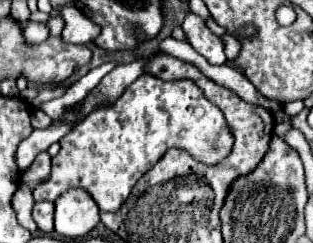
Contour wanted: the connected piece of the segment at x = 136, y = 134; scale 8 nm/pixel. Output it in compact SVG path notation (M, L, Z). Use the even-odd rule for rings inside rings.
M142 75L120 95L110 107L94 109L82 123L78 123L70 133L60 139L60 153L52 157L52 171L46 181L34 187L34 201L56 201L68 189L84 189L92 195L100 211L118 211L124 199L130 195L134 183L152 169L152 165L170 147L180 147L190 153L200 155L204 163L218 163L218 159L230 153L230 131L216 105L212 105L198 87L190 81L166 83L154 75Z

